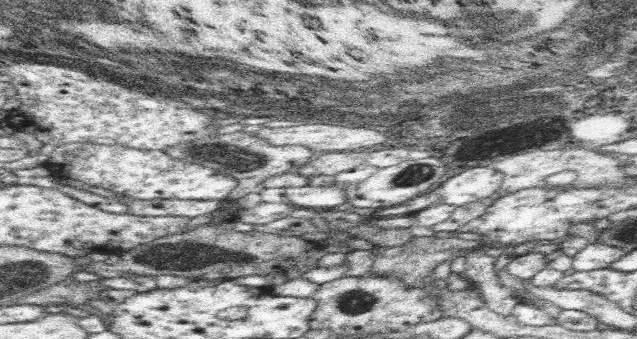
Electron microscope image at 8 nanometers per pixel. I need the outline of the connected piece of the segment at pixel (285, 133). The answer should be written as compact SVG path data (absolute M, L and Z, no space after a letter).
M310 124L310 126L289 126L284 128L262 128L256 132L258 138L268 140L272 146L297 144L310 151L352 152L358 148L368 148L386 140L384 134L364 128L344 128L330 124Z

